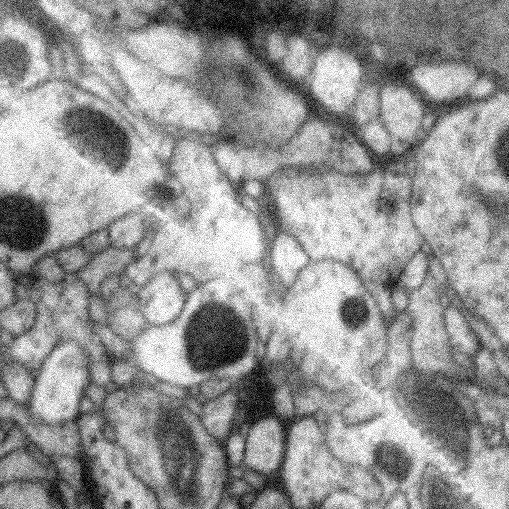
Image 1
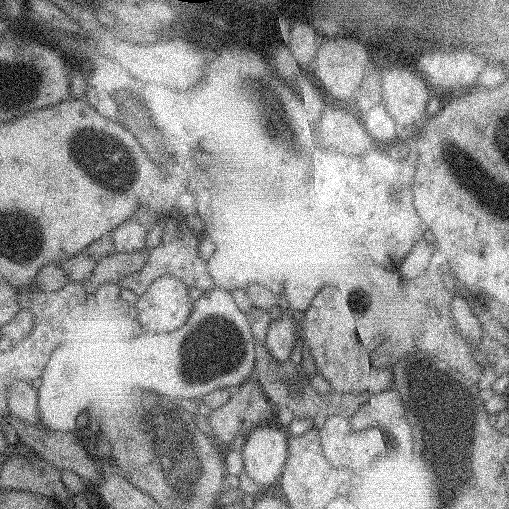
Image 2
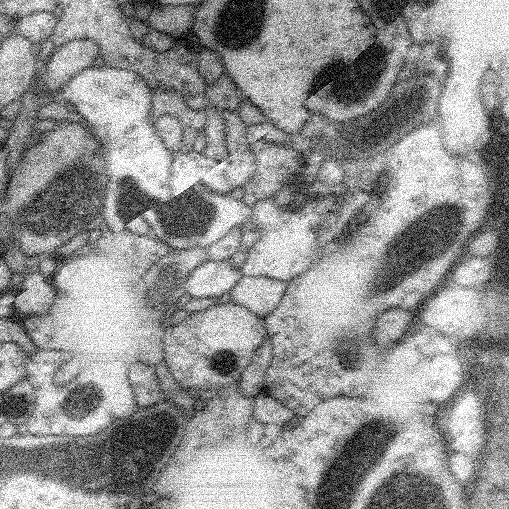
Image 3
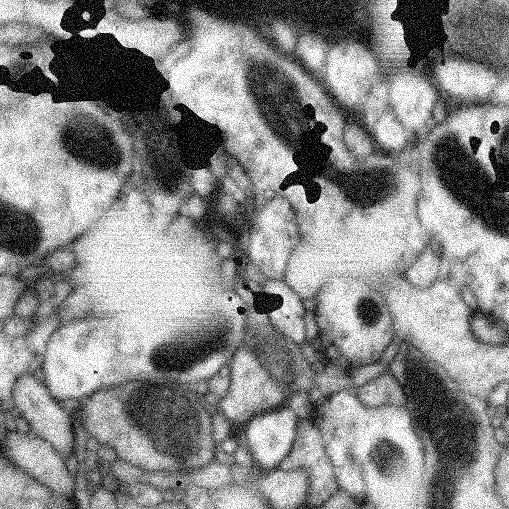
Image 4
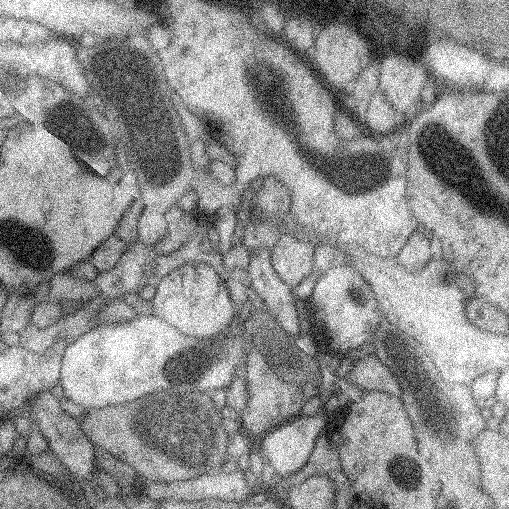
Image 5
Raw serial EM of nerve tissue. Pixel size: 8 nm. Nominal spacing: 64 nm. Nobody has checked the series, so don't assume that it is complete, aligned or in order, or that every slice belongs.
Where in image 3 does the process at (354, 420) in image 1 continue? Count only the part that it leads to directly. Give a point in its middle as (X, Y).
(143, 384)

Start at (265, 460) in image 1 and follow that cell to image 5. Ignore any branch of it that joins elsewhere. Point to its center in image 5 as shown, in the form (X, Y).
(291, 448)

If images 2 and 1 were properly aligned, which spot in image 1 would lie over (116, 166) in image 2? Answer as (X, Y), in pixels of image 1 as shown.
(105, 146)

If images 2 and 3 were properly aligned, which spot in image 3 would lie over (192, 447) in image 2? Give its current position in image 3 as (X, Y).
(58, 222)

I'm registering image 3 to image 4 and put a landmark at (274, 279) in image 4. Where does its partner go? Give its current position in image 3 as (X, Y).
(246, 267)

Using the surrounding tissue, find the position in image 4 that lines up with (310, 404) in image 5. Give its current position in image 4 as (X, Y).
(297, 391)

